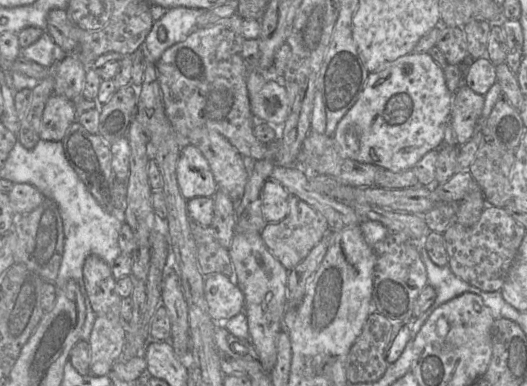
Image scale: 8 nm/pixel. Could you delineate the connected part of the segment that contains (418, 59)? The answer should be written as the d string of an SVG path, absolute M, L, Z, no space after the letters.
M412 52L378 71L369 73L356 101L338 122L333 134L340 157L392 171L411 170L428 152L438 150L450 125L453 95L447 88L445 71L428 52Z

